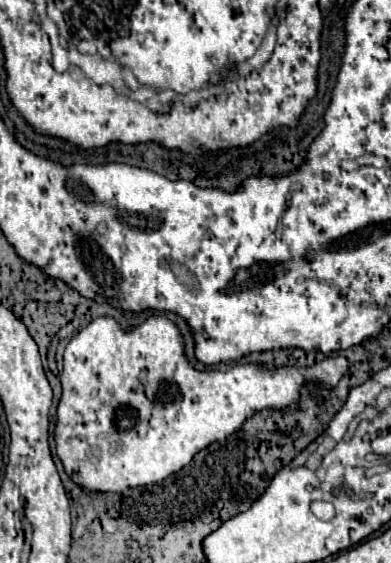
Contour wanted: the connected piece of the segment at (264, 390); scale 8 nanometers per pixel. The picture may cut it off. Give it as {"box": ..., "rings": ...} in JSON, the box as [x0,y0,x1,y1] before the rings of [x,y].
{"box":[54,316,348,492],"rings":[[[150,316],[144,324],[140,324],[138,328],[134,328],[132,332],[124,332],[120,328],[120,324],[114,318],[96,318],[92,320],[82,332],[78,332],[78,336],[74,336],[64,352],[64,368],[60,374],[62,380],[62,398],[58,402],[58,410],[56,410],[56,428],[54,428],[54,440],[56,440],[56,454],[64,464],[66,474],[70,476],[72,482],[76,482],[78,486],[84,486],[84,490],[88,492],[122,492],[126,488],[136,488],[136,486],[146,486],[146,484],[154,484],[160,482],[164,478],[168,478],[170,474],[178,472],[182,466],[186,466],[194,454],[202,448],[206,448],[210,442],[226,438],[228,434],[232,434],[234,430],[238,430],[242,426],[242,422],[254,412],[254,410],[262,410],[262,408],[294,408],[298,394],[300,394],[300,386],[304,382],[322,382],[328,388],[334,388],[340,380],[340,376],[348,370],[348,360],[338,356],[338,358],[326,358],[322,362],[316,362],[312,368],[278,368],[278,370],[262,370],[260,366],[252,366],[252,364],[236,364],[230,370],[222,372],[222,370],[208,370],[208,372],[200,372],[194,370],[188,360],[184,358],[184,342],[182,336],[178,332],[178,328],[166,320],[164,316]]]}

